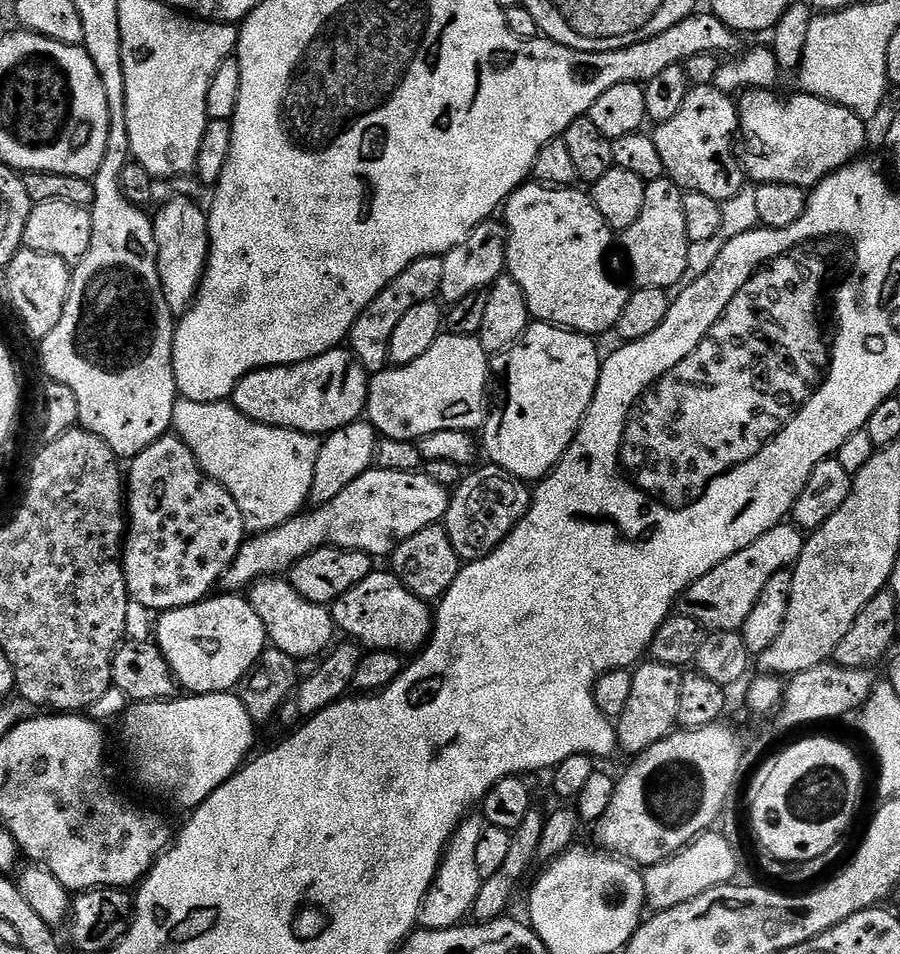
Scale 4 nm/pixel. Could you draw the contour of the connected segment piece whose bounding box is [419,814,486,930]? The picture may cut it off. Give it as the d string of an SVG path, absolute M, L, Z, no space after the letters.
M472 814L461 822L456 833L452 835L451 842L444 850L444 857L440 859L436 880L432 883L432 889L428 891L428 897L424 899L424 908L419 918L423 927L434 930L454 928L471 913L474 898L478 898L482 883L478 874L478 862L474 858L478 855L478 838L482 838L485 827L483 815Z

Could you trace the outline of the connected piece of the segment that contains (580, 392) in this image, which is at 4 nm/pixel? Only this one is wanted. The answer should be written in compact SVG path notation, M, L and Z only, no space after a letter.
M543 322L529 323L528 328L522 334L522 338L509 346L504 352L497 352L491 357L490 368L500 379L500 408L491 409L486 423L482 429L484 435L484 446L482 442L482 452L489 456L491 463L497 468L505 468L511 476L517 476L518 479L525 482L539 482L555 468L558 461L566 454L566 450L572 445L572 439L576 436L576 431L580 428L582 418L590 406L590 402L596 393L598 378L600 377L600 366L602 363L602 352L596 349L597 341L591 336L585 336L583 332L573 332L570 328L558 328L554 324Z

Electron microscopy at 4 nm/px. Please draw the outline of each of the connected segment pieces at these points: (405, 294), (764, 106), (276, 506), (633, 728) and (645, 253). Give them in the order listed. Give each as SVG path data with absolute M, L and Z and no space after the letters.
M443 256L418 258L410 266L406 266L406 270L402 270L402 274L398 274L398 278L394 278L394 282L390 282L390 286L386 286L386 290L382 290L382 294L378 294L378 298L374 298L374 302L370 302L366 310L362 310L362 314L358 314L358 322L354 322L346 344L370 374L389 367L390 338L393 337L398 322L402 322L402 317L410 314L414 306L439 297L443 261Z
M750 88L738 100L738 136L743 141L738 155L749 181L811 190L830 174L861 159L860 151L868 144L868 132L864 129L865 121L855 112L817 96L799 94L783 100L774 93L767 88Z
M177 399L172 428L175 435L190 446L204 473L217 480L232 495L234 502L238 502L238 510L242 510L244 526L249 533L269 532L305 511L314 486L314 466L318 466L321 441L317 437L289 428L271 428L269 424L259 424L246 418L246 414L238 411L235 404L222 400L194 402Z
M649 659L641 663L632 672L634 687L630 689L630 698L626 702L626 710L615 721L616 743L619 751L629 752L635 758L641 752L650 750L654 742L662 742L677 727L678 701L682 699L682 682L685 673L674 666L666 666L662 662Z
M667 178L646 183L646 198L642 214L622 234L624 252L632 267L632 280L636 288L666 289L681 283L687 270L687 254L691 244L686 234L686 213L682 207L684 189Z

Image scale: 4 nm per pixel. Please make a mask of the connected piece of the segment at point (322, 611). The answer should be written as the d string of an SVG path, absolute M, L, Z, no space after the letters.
M287 579L258 580L247 589L246 599L250 606L254 606L254 614L262 618L262 626L266 626L269 645L297 662L308 660L311 656L323 657L337 639L335 636L338 636L338 629L332 621L331 611L325 605L311 604L306 598L302 598L302 594L298 594L298 590L294 590Z

